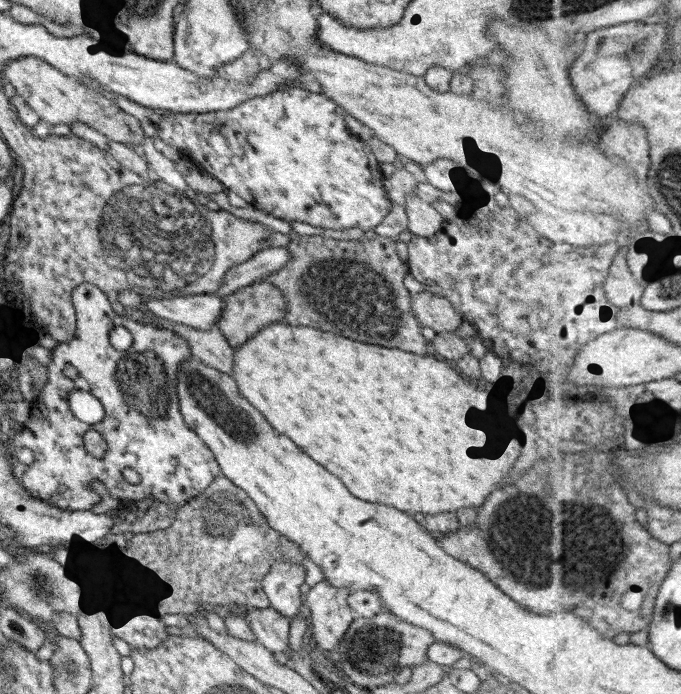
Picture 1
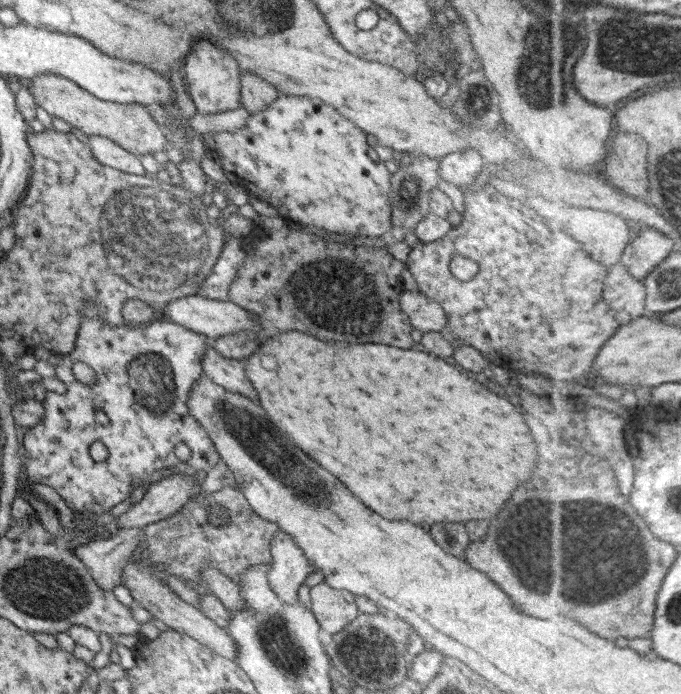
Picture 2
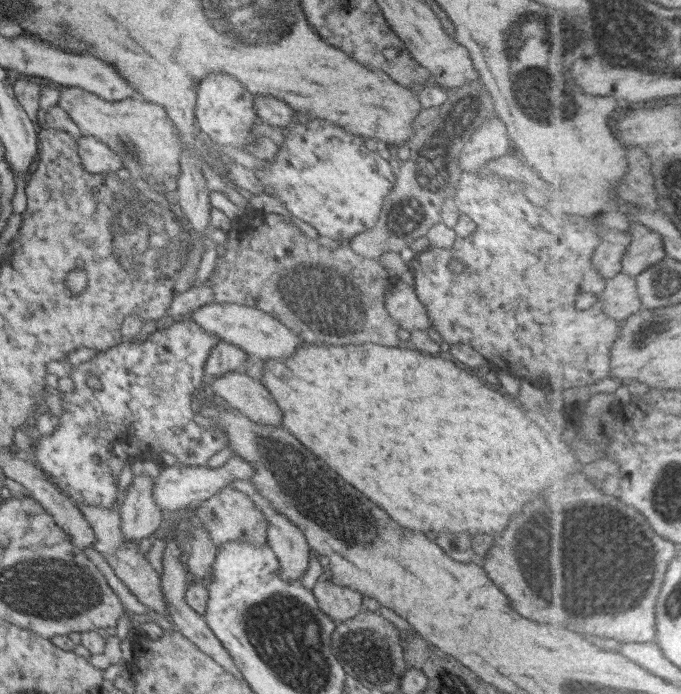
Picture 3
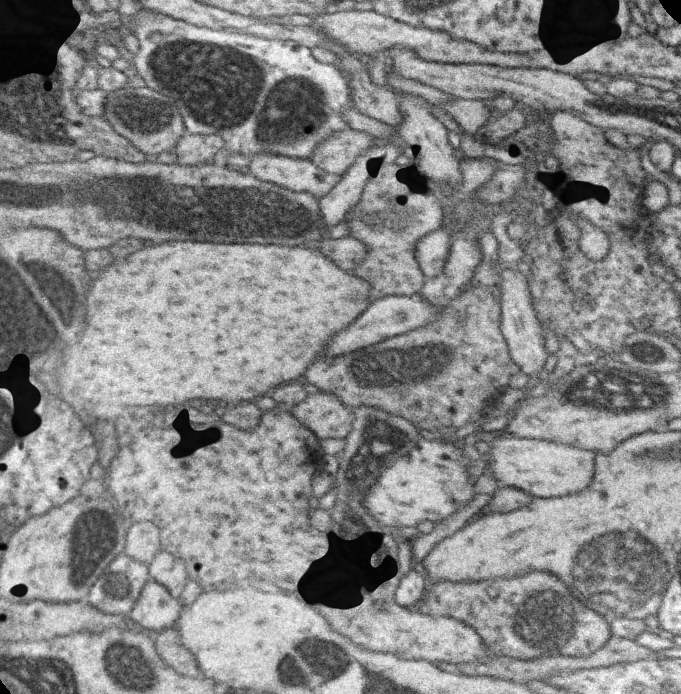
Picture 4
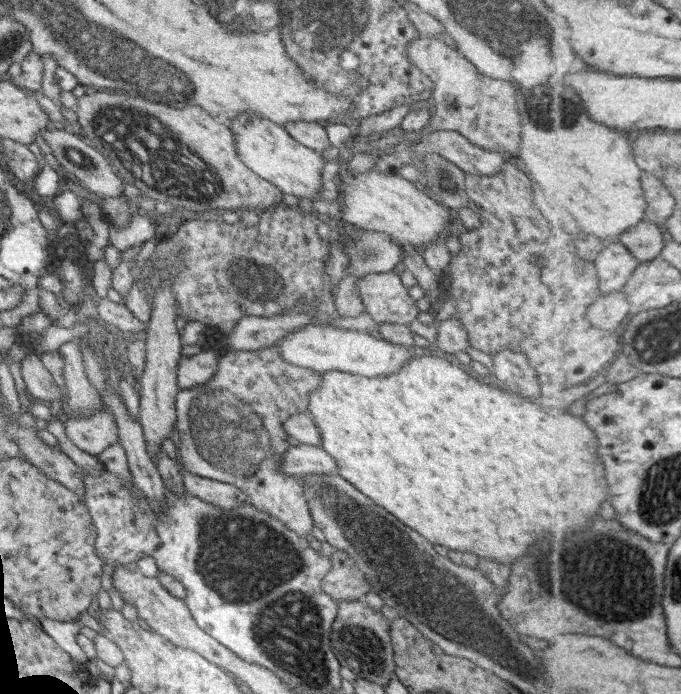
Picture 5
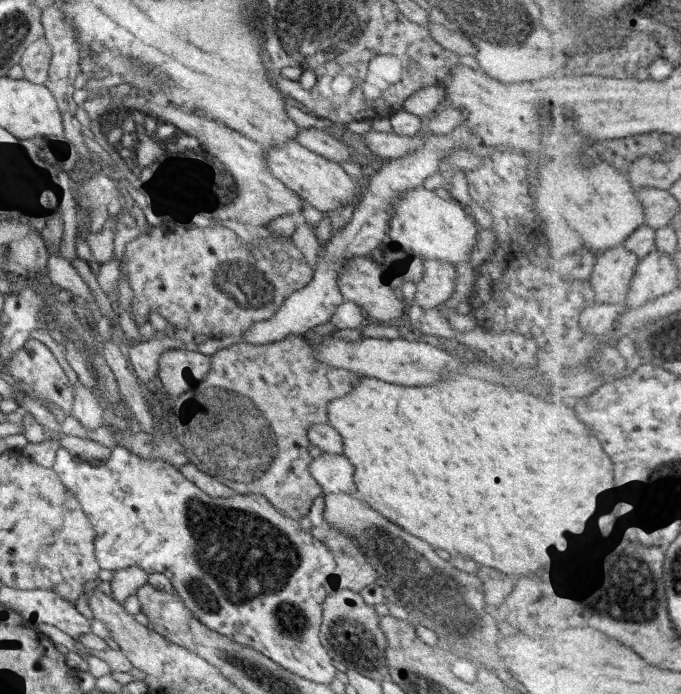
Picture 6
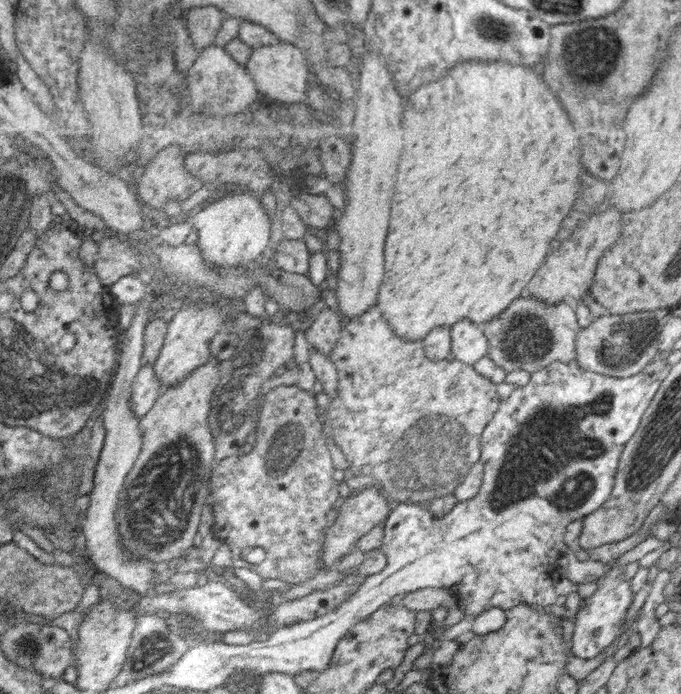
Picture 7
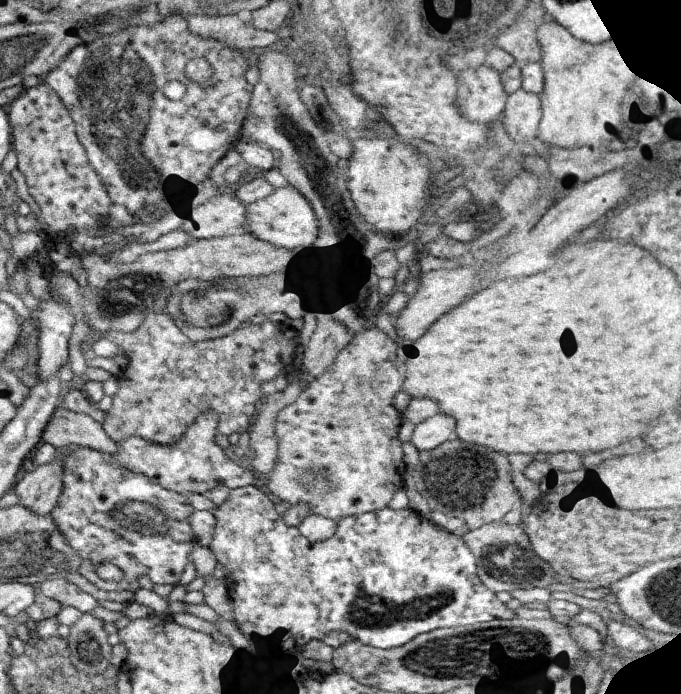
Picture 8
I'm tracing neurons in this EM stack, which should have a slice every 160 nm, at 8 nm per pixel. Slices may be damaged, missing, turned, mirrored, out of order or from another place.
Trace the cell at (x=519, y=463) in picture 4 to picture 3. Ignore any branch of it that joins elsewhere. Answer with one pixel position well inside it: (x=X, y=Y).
(x=224, y=109)

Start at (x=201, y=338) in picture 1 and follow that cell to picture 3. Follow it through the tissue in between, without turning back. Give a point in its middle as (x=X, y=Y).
(x=238, y=391)

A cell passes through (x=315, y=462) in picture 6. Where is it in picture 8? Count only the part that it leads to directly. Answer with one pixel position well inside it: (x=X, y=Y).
(x=434, y=431)

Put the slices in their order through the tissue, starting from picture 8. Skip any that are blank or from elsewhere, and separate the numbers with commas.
8, 7, 6, 5, 4, 3, 2, 1

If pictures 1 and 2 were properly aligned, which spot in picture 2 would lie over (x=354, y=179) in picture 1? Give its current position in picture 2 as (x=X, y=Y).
(x=354, y=179)

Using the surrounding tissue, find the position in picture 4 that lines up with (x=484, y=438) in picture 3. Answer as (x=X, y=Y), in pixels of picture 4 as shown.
(x=171, y=356)

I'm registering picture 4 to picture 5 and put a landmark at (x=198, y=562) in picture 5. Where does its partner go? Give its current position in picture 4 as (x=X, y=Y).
(x=332, y=89)

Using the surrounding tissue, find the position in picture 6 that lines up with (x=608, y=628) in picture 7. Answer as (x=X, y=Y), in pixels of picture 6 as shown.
(x=60, y=615)

